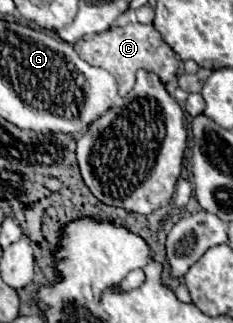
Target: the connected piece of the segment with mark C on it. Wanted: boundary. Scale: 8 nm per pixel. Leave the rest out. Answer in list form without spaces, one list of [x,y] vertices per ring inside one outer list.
[[[131,22],[127,26],[111,28],[107,32],[95,34],[93,38],[89,38],[81,44],[79,56],[93,66],[101,66],[101,68],[109,70],[119,82],[121,96],[127,96],[133,90],[135,72],[141,68],[157,74],[159,80],[163,80],[163,84],[171,82],[177,76],[177,68],[179,68],[179,60],[177,60],[175,52],[171,48],[167,48],[167,44],[163,44],[163,40],[159,40],[159,32],[155,32],[155,26],[139,24],[139,22]]]

